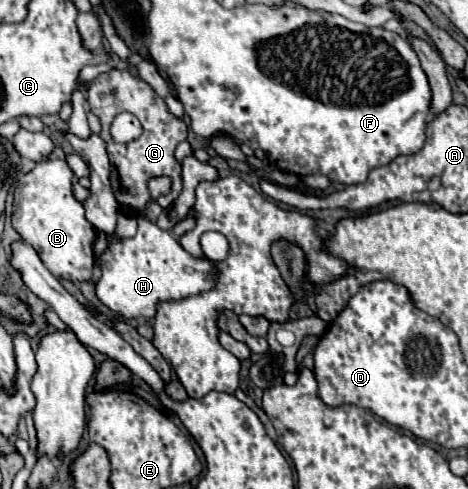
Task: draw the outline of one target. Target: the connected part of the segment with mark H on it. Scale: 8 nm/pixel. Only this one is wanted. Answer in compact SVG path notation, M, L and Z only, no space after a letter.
M145 221L145 235L135 235L133 243L117 243L111 239L109 251L101 255L97 297L125 319L153 319L161 301L179 301L211 291L211 287L215 287L215 263L205 257L193 257L169 231L161 231L149 221Z

